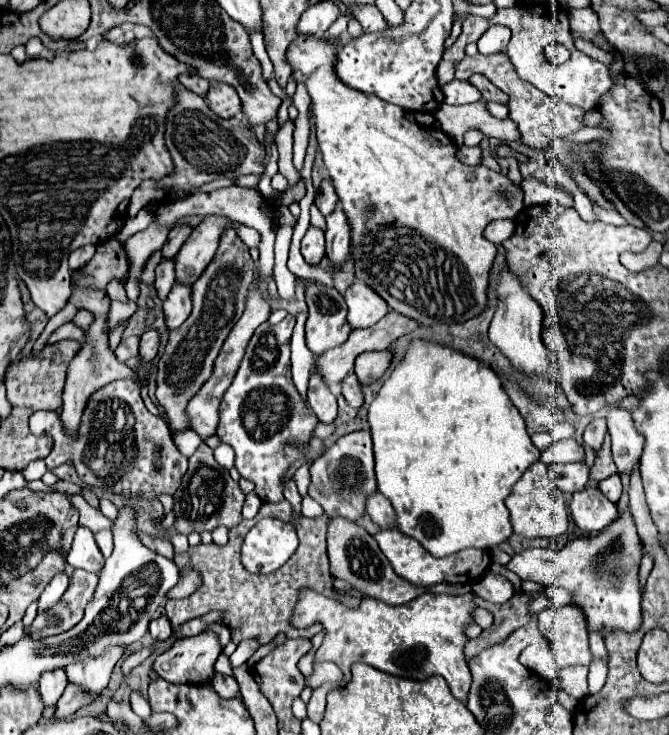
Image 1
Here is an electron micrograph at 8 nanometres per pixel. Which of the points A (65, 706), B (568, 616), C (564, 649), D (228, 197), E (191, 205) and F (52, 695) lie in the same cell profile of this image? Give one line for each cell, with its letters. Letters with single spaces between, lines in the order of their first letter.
A
B C
D E
F

